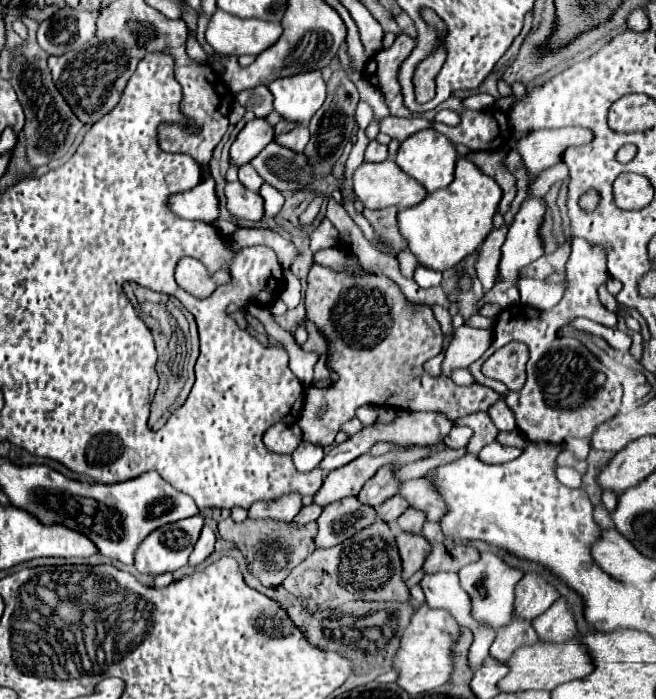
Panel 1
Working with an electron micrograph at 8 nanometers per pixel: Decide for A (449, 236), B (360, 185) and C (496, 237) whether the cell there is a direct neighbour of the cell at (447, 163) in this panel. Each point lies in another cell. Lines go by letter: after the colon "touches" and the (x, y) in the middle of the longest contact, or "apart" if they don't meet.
A: touches (450, 183)
B: touches (410, 177)
C: apart

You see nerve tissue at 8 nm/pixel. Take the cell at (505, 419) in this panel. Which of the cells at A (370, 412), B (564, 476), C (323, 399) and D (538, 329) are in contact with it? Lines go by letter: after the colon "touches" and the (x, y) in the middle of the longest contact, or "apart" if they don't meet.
A: apart
B: apart
C: touches (494, 403)
D: touches (511, 411)

